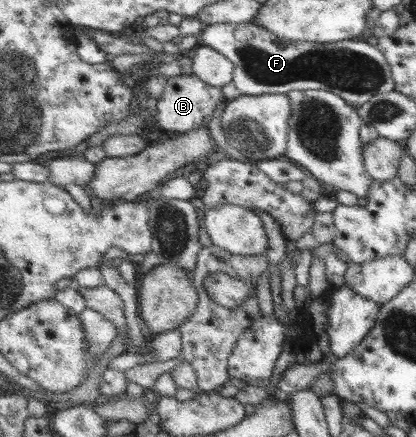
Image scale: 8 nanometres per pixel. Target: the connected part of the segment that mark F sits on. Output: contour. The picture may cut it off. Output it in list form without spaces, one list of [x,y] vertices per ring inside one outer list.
[[[251,23],[207,25],[202,28],[202,32],[203,45],[216,49],[233,62],[235,66],[233,83],[242,95],[289,95],[294,91],[326,89],[341,96],[349,105],[359,108],[381,93],[396,90],[391,65],[385,59],[384,53],[368,41],[343,40],[331,44],[289,42]]]

